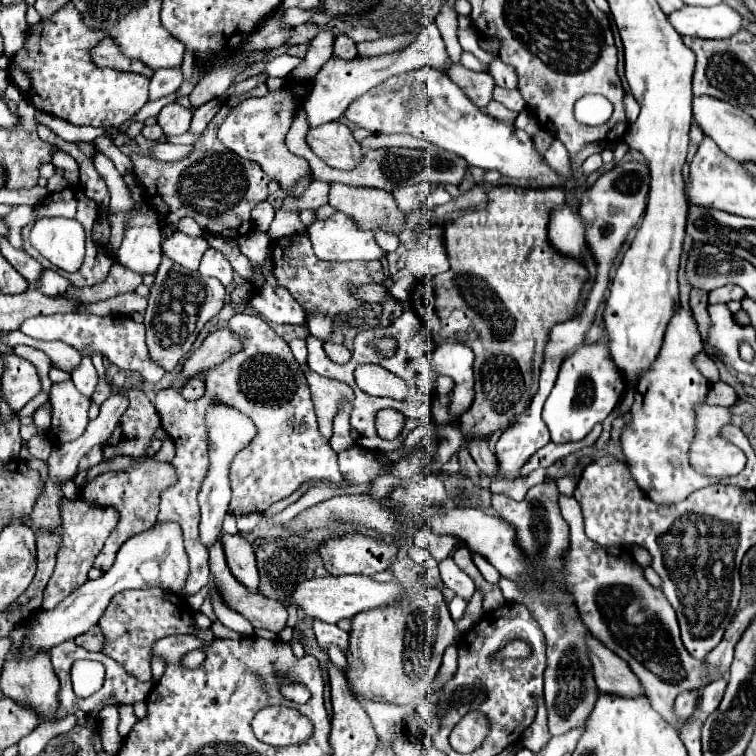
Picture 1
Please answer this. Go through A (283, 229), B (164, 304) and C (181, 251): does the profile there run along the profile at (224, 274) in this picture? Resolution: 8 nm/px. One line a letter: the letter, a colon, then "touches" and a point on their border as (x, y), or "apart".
A: apart
B: touches (212, 276)
C: touches (201, 257)

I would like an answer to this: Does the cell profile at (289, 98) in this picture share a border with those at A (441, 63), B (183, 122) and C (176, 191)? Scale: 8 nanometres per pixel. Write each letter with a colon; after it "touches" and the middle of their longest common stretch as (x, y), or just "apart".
A: touches (305, 95)
B: apart
C: touches (235, 152)

